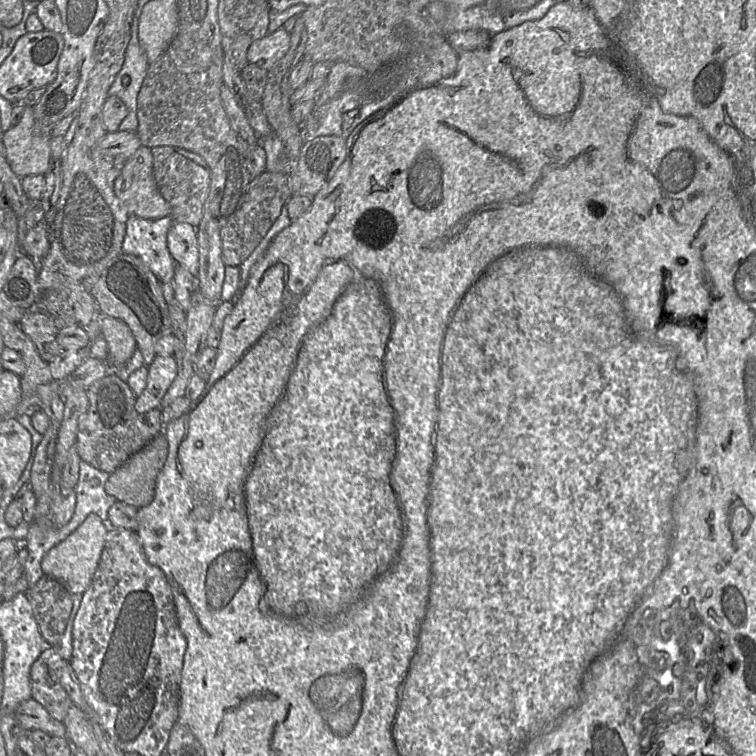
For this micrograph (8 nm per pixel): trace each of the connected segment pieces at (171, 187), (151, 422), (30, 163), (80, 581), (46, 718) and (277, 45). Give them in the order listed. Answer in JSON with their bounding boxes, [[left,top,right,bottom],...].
[[151,146,210,227],[76,372,163,473],[1,106,52,178],[42,514,109,594],[15,699,66,737],[247,26,291,71]]

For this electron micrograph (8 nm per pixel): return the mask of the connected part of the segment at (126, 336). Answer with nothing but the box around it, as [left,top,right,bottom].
[99,315,137,368]

